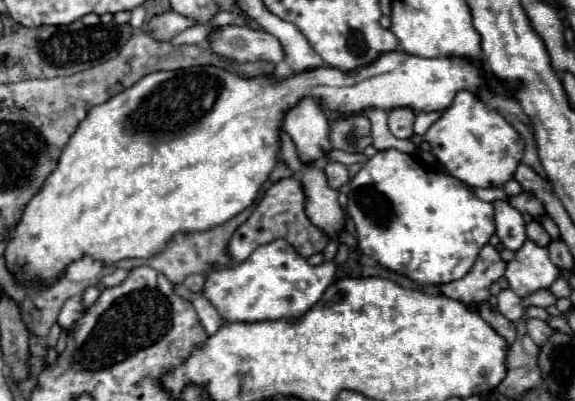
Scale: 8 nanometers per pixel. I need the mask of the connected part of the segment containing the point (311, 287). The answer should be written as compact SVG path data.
M278 238L264 246L258 246L244 262L228 268L210 266L202 296L218 310L224 322L264 322L264 320L300 320L312 310L336 274L334 262L322 262L318 266L308 264L292 244Z

